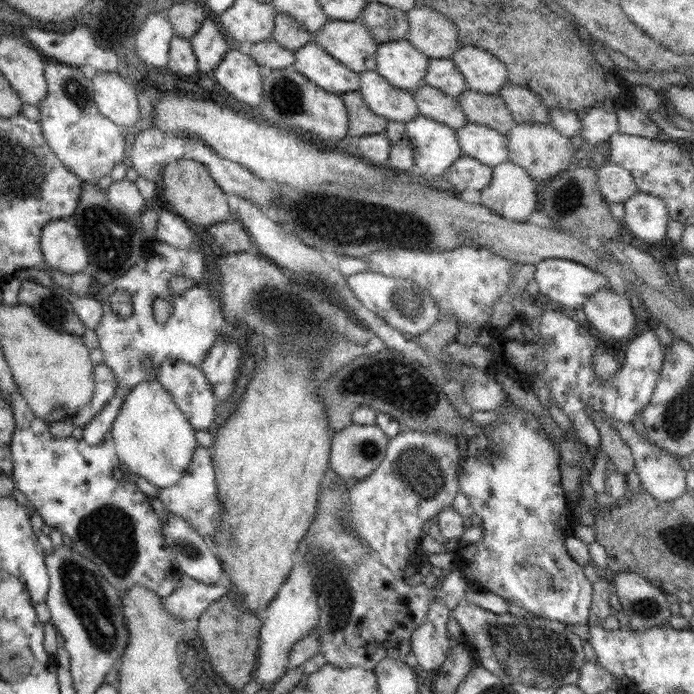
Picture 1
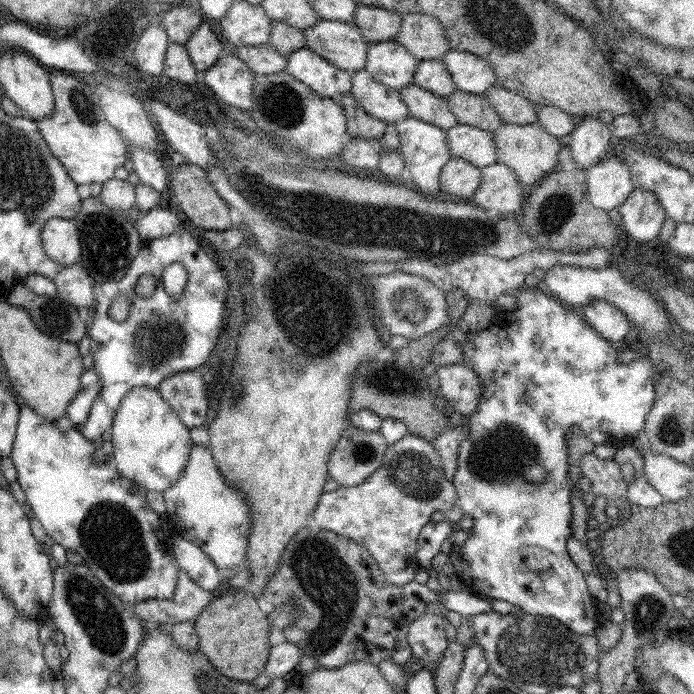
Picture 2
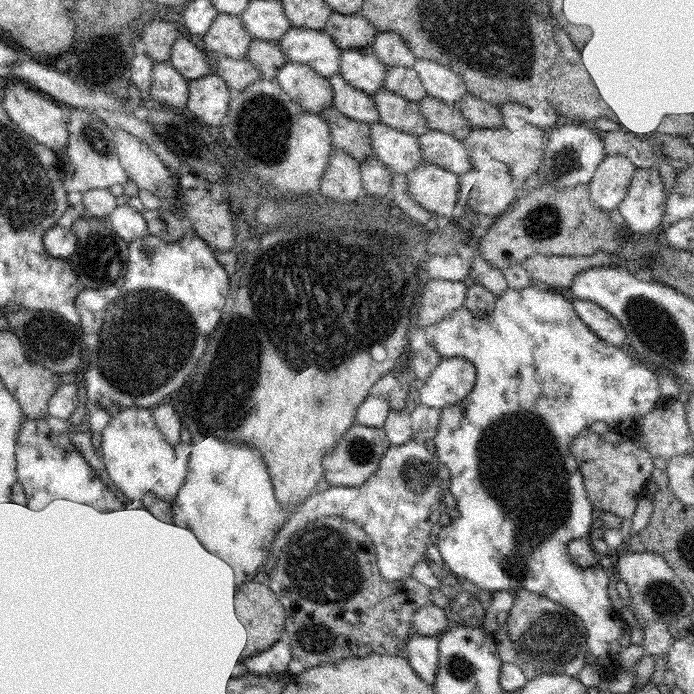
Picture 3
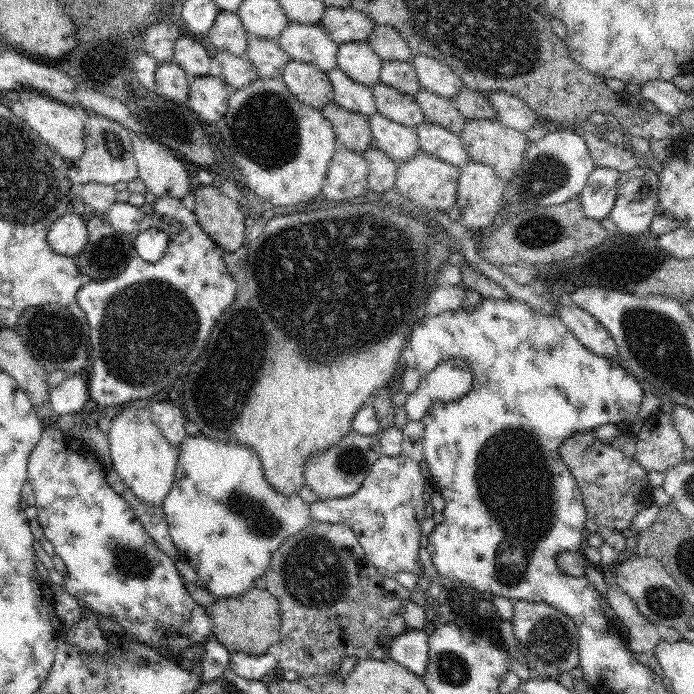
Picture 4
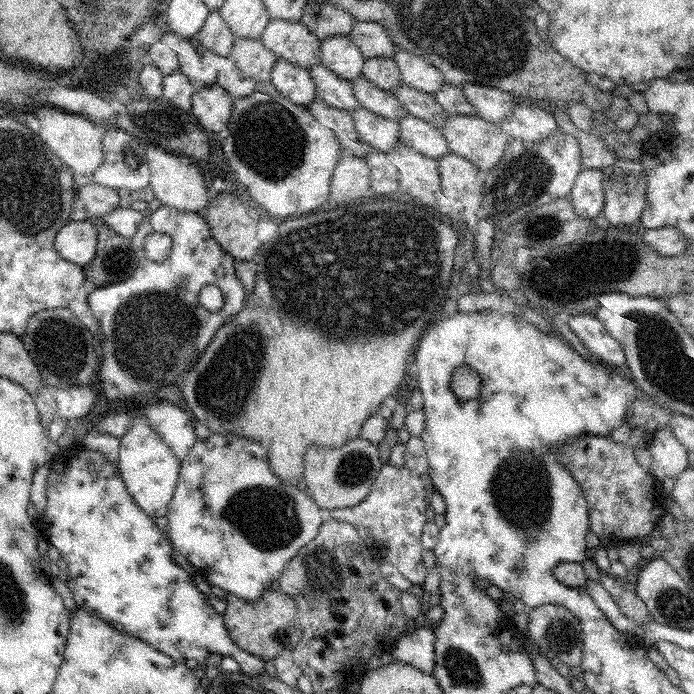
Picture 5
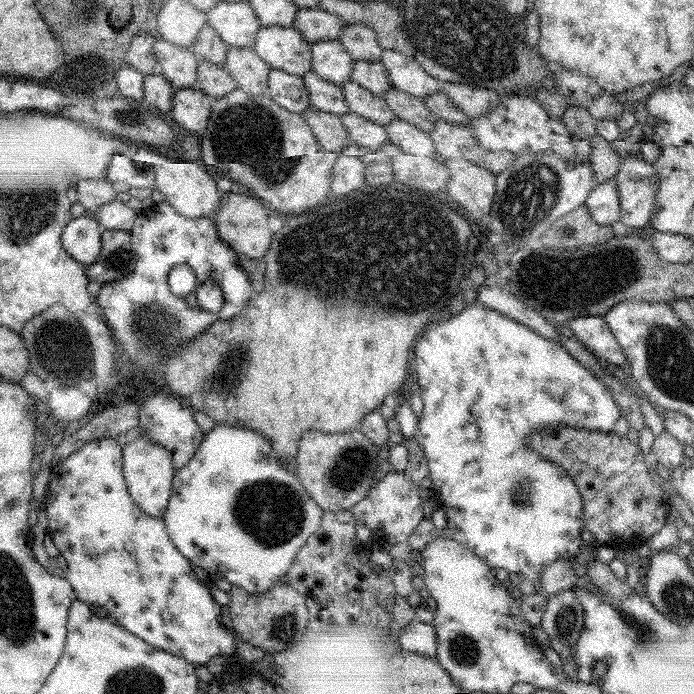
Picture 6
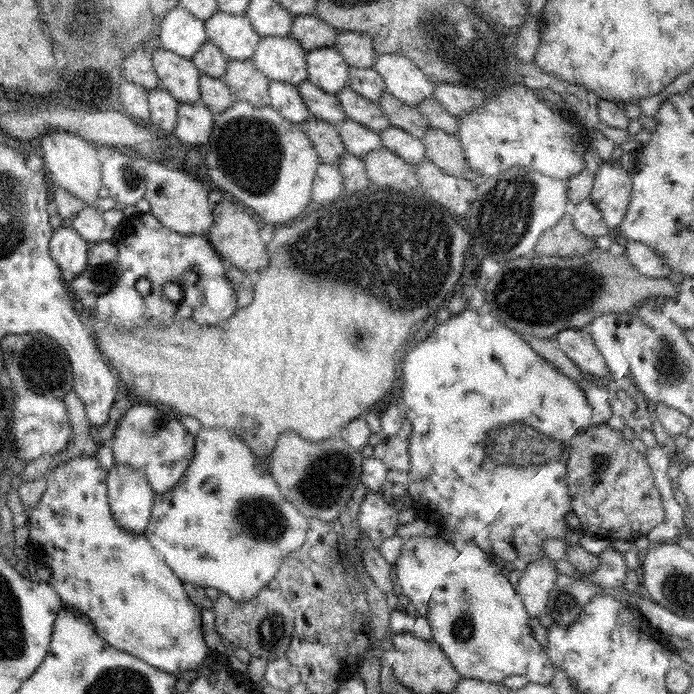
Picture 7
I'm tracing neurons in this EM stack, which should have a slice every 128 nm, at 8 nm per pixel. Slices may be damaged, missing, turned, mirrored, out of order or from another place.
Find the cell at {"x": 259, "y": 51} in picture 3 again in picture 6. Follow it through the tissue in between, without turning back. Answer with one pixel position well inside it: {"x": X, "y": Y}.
{"x": 252, "y": 76}

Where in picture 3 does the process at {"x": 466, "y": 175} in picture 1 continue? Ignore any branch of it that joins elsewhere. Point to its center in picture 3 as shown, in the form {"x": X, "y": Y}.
{"x": 436, "y": 190}

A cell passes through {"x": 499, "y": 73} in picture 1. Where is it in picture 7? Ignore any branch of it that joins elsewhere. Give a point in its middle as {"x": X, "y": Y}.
{"x": 402, "y": 80}

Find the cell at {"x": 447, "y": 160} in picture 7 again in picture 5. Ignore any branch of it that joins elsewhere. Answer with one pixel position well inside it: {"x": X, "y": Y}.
{"x": 483, "y": 144}

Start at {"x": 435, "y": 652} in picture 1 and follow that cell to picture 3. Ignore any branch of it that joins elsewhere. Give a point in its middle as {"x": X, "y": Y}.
{"x": 428, "y": 621}

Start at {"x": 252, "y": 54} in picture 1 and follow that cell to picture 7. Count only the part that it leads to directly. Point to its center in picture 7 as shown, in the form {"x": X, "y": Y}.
{"x": 214, "y": 96}

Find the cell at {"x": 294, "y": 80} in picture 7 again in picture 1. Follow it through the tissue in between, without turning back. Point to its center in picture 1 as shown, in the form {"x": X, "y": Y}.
{"x": 348, "y": 42}

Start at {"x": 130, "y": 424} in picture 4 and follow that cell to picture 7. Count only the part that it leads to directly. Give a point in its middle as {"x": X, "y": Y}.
{"x": 129, "y": 497}

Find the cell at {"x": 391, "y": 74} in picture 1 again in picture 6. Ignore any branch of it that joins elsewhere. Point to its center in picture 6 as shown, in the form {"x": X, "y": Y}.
{"x": 329, "y": 60}

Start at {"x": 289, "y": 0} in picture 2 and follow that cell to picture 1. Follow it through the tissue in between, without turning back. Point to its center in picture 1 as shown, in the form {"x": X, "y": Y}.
{"x": 302, "y": 6}

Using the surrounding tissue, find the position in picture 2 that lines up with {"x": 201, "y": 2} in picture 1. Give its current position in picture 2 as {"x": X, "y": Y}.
{"x": 201, "y": 2}

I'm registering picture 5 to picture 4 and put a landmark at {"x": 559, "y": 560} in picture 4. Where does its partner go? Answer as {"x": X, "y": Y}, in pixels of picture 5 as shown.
{"x": 567, "y": 565}

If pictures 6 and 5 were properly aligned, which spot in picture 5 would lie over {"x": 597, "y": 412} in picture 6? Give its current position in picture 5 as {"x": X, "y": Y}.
{"x": 595, "y": 417}

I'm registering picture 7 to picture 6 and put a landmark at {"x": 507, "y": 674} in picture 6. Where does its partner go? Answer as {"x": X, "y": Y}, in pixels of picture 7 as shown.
{"x": 503, "y": 666}

